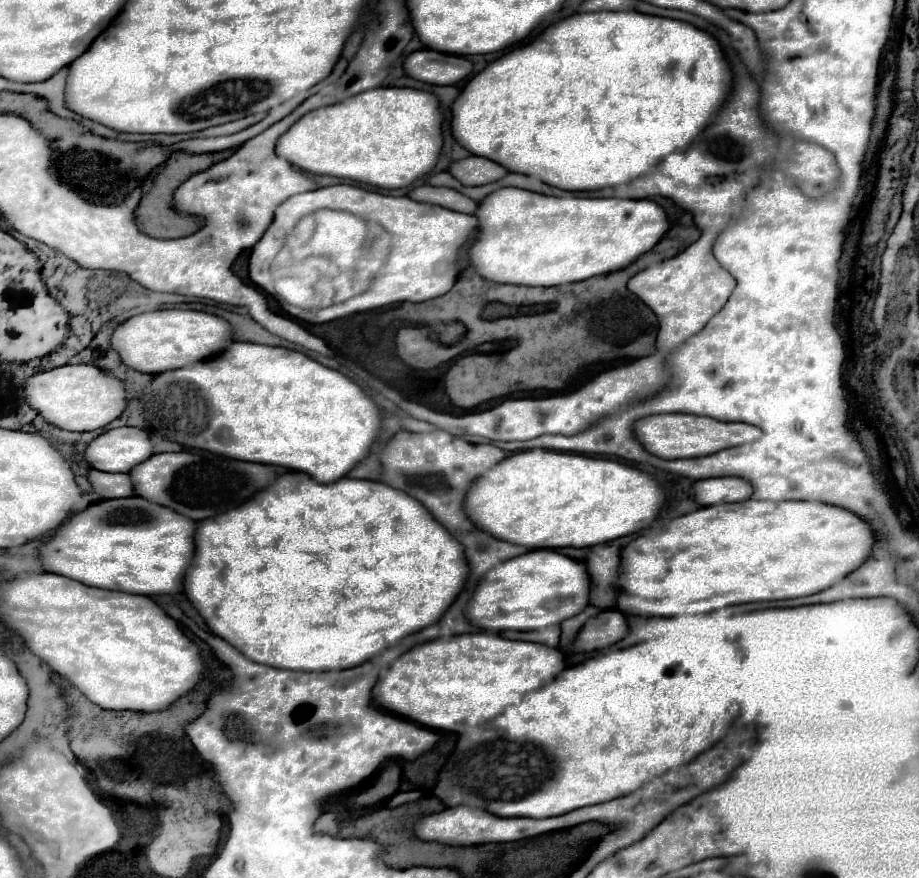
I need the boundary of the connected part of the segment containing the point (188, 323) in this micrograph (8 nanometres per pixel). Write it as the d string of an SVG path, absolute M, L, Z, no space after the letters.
M162 309L130 317L120 323L110 337L110 347L120 355L122 363L140 373L162 373L164 369L180 369L202 361L218 353L228 341L232 341L232 327L224 319L182 309Z

